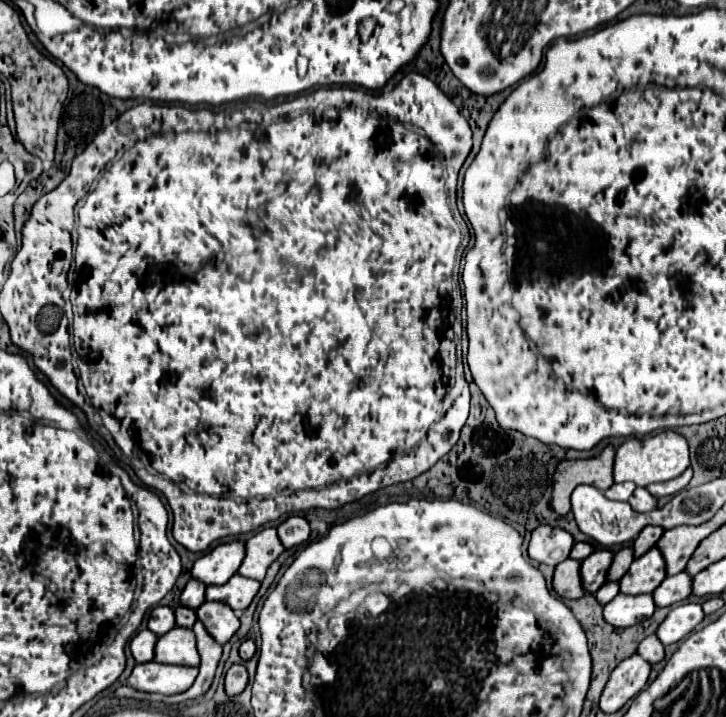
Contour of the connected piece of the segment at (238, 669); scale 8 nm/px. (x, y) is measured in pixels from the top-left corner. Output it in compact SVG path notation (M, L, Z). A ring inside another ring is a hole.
M232 664L226 672L226 694L236 696L240 694L248 684L248 672L244 664Z

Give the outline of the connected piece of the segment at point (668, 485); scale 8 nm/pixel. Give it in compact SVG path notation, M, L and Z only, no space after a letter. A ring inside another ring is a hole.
M688 468L684 474L680 474L676 480L668 480L668 482L664 482L664 484L650 484L646 490L654 496L654 498L658 498L658 496L672 496L672 494L676 494L676 492L680 492L682 488L686 488L686 484L690 482L690 478L692 478L692 468Z

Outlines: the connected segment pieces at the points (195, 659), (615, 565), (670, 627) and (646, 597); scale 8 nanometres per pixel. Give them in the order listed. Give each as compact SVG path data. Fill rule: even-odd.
M172 628L156 642L156 662L162 664L182 664L182 666L198 666L200 656L196 650L194 632L188 628Z
M624 546L622 550L618 550L618 552L614 554L612 566L610 566L610 570L608 570L608 580L620 580L620 578L628 572L632 560L634 560L632 546Z
M696 602L680 604L670 610L666 620L658 626L656 636L666 646L674 644L674 642L682 640L686 634L690 634L702 622L702 618L704 618L704 612L702 612L700 604L696 604Z
M618 594L612 602L604 606L604 620L616 628L634 626L646 618L650 618L656 610L652 594Z

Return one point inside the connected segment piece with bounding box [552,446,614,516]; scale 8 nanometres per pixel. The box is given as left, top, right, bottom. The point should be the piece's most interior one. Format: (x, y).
(597, 471)

